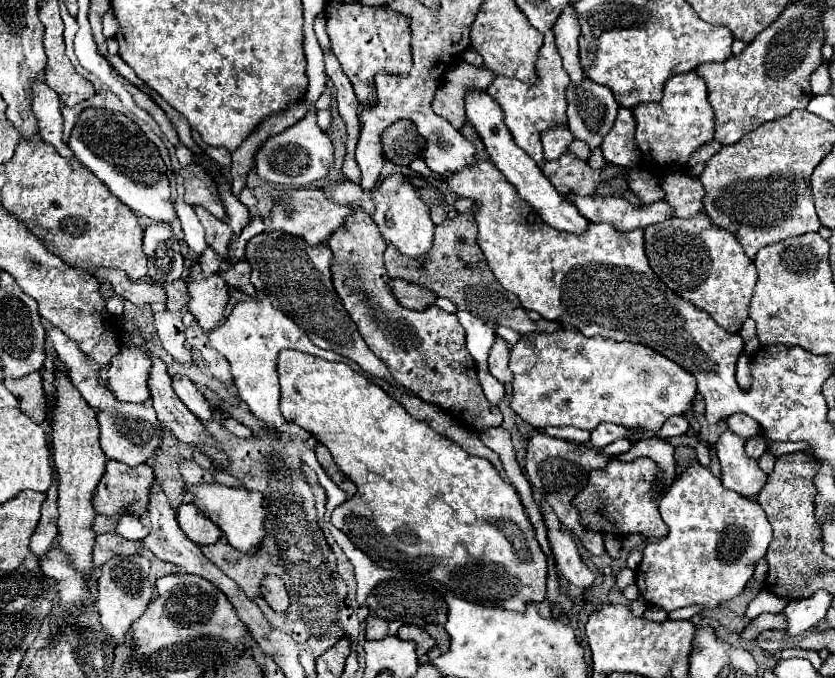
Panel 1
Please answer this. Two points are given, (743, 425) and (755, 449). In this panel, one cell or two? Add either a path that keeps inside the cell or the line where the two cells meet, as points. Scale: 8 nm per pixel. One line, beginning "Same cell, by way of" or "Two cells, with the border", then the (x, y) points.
Two cells, with the border (746, 441), (749, 438), (756, 437), (756, 435), (760, 433), (760, 429)

